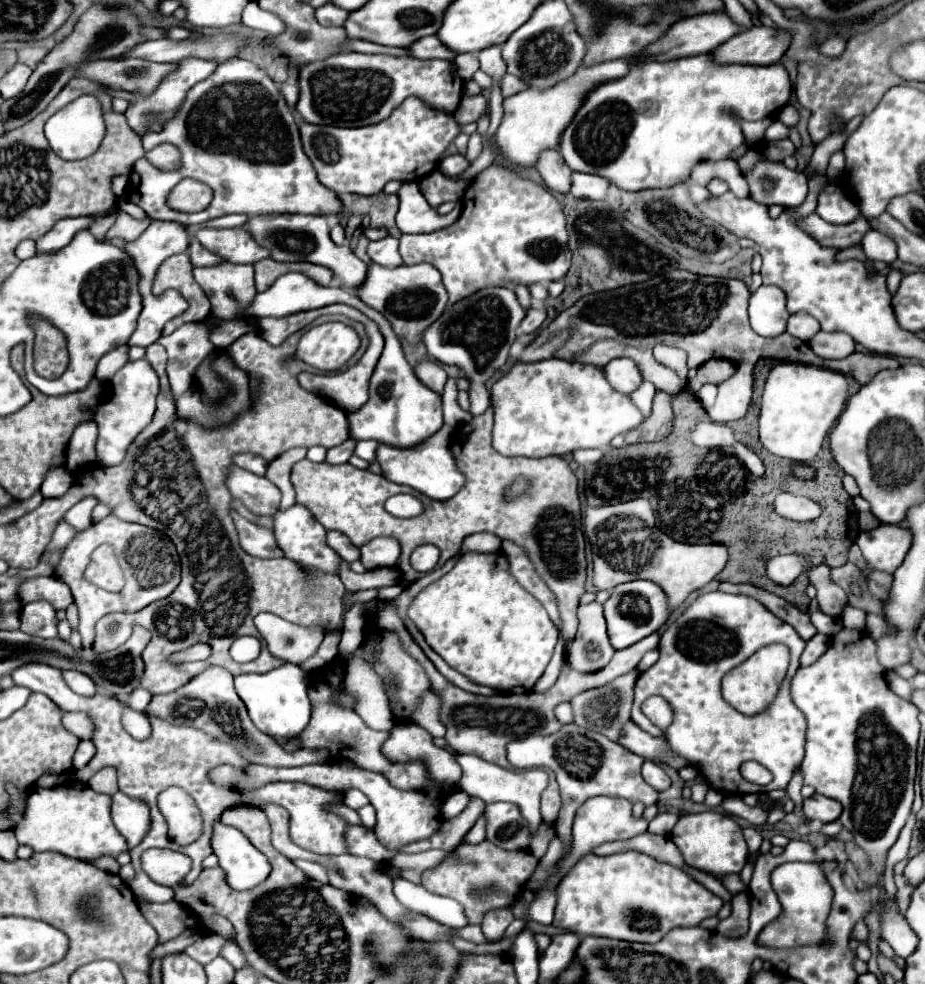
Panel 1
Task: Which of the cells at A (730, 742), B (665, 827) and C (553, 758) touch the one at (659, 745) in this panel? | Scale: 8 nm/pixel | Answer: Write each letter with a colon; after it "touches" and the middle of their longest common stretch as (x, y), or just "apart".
A: touches (664, 738)
B: apart
C: touches (630, 751)

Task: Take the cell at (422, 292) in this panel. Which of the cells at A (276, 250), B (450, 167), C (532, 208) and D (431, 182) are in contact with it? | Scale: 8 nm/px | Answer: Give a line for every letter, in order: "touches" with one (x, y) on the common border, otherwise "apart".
A: touches (364, 277)
B: apart
C: touches (439, 273)
D: apart

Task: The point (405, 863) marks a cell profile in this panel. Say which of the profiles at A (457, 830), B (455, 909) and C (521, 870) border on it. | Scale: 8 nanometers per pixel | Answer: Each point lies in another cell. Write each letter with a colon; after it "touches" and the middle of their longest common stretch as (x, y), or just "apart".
A: touches (424, 851)
B: touches (409, 881)
C: touches (433, 866)

